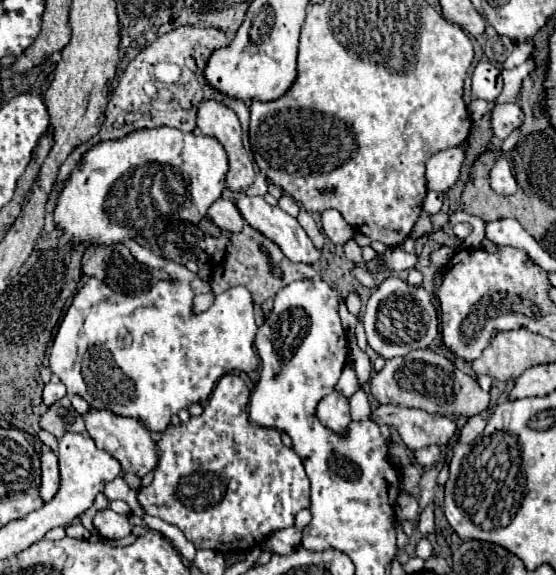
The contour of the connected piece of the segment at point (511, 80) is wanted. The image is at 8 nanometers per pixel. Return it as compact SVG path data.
M530 57L522 65L512 70L502 70L503 89L499 95L497 102L503 103L515 103L520 91L522 80L530 74L535 68L533 59Z

